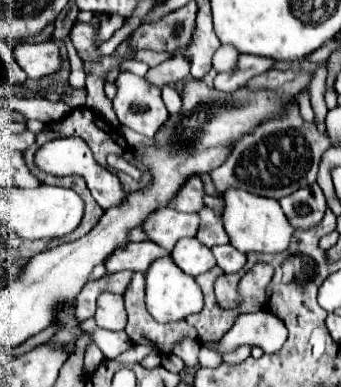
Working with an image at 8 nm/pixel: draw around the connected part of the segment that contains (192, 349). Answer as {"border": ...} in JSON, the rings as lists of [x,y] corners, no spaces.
{"border":[[[186,338],[186,340],[180,340],[178,344],[174,344],[172,354],[180,356],[184,360],[186,368],[194,368],[198,364],[198,350],[200,350],[200,342]]]}

